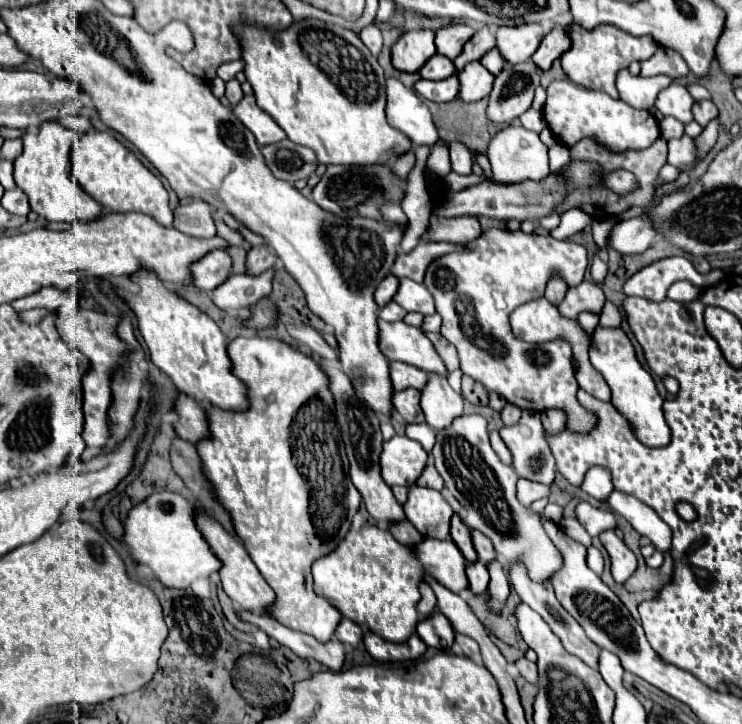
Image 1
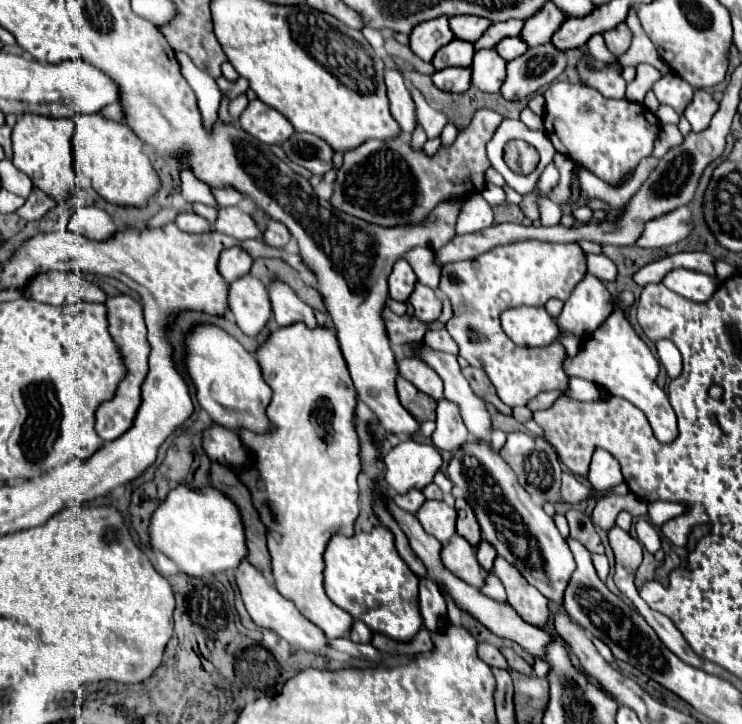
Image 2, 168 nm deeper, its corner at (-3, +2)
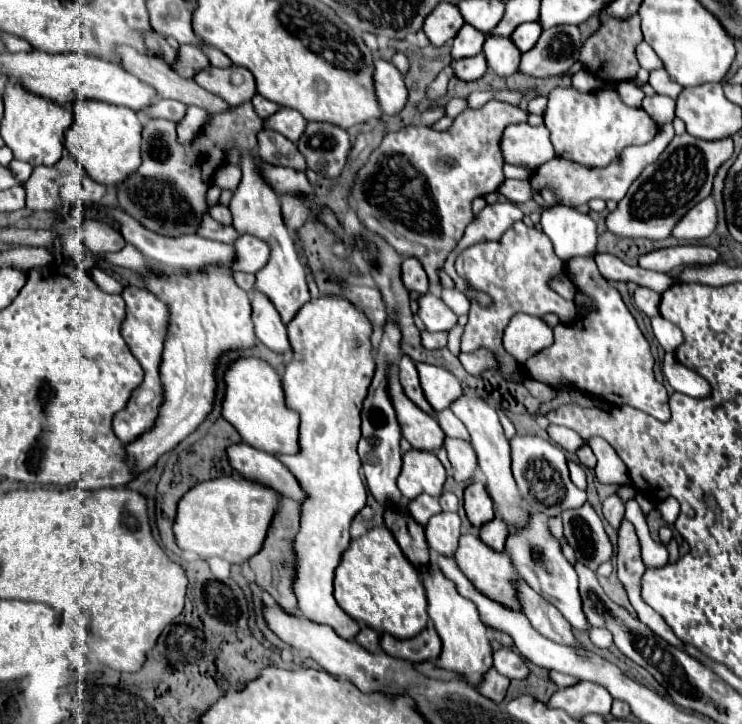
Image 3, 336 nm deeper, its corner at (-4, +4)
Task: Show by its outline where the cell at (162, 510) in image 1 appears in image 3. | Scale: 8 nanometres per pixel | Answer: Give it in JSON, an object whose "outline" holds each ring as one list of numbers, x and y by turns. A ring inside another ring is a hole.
{"outline":[[238,475,216,477,198,483,178,501,172,533,182,551,196,553,204,561,220,557,232,565,242,565,260,551,276,507,278,493,274,489]]}

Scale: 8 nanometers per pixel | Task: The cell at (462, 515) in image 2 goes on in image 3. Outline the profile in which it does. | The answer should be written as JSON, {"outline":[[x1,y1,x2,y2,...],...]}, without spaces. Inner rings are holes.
{"outline":[[472,483,464,489,464,511,474,527,482,527,494,517,492,501,482,483]]}

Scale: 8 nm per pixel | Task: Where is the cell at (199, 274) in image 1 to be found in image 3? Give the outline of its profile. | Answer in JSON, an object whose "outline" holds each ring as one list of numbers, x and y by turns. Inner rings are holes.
{"outline":[[240,235,234,241,234,263,232,263,232,271,242,271,242,273,256,273,260,267,264,267,270,249,266,247,266,243,262,243,260,239,254,239,252,235]]}

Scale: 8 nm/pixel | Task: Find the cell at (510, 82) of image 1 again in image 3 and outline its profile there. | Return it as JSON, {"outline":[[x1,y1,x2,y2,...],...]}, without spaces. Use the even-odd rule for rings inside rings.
{"outline":[[574,25,542,31,538,43,522,53,518,73,534,79,562,75,578,61,580,47,580,31]]}

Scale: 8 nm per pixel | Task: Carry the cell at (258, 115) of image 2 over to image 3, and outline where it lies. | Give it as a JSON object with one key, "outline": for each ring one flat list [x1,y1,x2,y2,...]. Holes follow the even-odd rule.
{"outline":[[280,107,274,115,264,119,264,125,278,131,278,133,282,133,290,141,298,141,304,127,306,127,306,119,302,119,302,115,298,111,294,111,294,109]]}

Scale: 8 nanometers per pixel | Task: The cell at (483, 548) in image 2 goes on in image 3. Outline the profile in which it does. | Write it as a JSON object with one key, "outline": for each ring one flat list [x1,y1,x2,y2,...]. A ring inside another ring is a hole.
{"outline":[[492,519,480,529,480,539,494,551,502,551,502,543,506,539,506,523,502,519]]}

